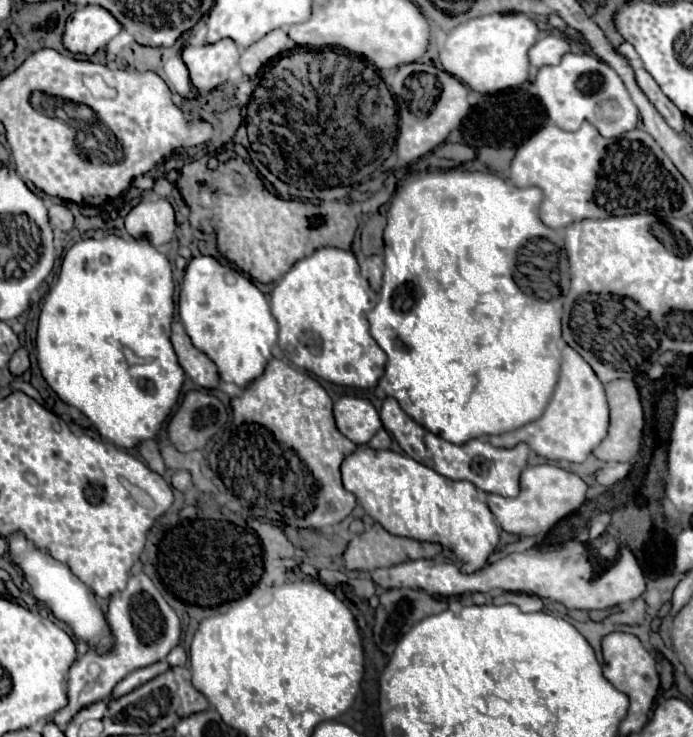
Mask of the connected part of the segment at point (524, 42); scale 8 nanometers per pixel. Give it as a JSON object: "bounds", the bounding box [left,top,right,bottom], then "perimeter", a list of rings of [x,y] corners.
{"bounds":[440,14,570,94],"perimeter":[[[486,14],[480,18],[472,18],[470,22],[458,24],[450,32],[440,50],[440,62],[448,74],[456,76],[460,82],[468,84],[476,92],[488,94],[516,88],[528,80],[530,64],[536,68],[546,64],[558,64],[562,56],[570,52],[570,44],[562,36],[548,34],[546,38],[538,42],[536,40],[538,26],[528,14]]]}

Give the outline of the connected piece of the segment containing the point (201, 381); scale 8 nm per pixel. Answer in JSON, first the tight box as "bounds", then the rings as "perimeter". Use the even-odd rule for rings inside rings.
{"bounds":[170,322,220,388],"perimeter":[[[172,322],[172,338],[170,340],[174,344],[180,366],[192,378],[192,382],[202,388],[216,388],[220,382],[216,364],[204,352],[194,348],[194,344],[190,342],[190,338],[180,322]]]}

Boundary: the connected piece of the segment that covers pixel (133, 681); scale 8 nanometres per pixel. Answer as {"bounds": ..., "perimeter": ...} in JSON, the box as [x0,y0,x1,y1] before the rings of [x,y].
{"bounds":[110,660,170,698],"perimeter":[[[162,660],[162,662],[156,662],[154,666],[146,666],[142,670],[134,670],[122,682],[118,682],[118,686],[114,686],[114,690],[112,690],[110,696],[112,698],[120,698],[122,694],[128,694],[130,690],[136,690],[138,686],[146,684],[150,678],[156,678],[158,674],[166,672],[168,668],[170,668],[170,664],[166,660]]]}

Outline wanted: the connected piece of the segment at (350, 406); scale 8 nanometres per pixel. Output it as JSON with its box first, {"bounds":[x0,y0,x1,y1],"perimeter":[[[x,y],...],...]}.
{"bounds":[334,396,382,444],"perimeter":[[[342,396],[334,404],[338,430],[354,444],[366,444],[382,426],[374,404],[360,396]]]}

